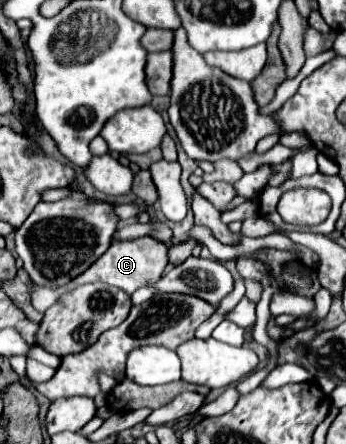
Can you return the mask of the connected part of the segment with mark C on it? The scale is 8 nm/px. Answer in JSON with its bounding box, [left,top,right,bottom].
[68,237,168,295]

